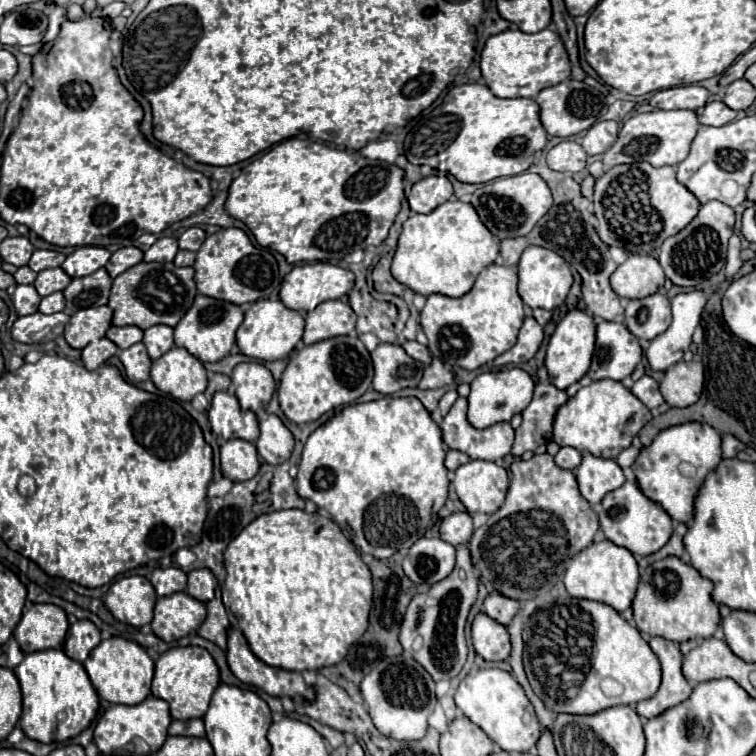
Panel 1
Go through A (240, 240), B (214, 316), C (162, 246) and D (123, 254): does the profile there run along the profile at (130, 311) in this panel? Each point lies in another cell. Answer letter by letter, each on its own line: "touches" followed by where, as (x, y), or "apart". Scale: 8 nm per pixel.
A: touches (194, 279)
B: touches (186, 310)
C: touches (157, 261)
D: touches (127, 269)

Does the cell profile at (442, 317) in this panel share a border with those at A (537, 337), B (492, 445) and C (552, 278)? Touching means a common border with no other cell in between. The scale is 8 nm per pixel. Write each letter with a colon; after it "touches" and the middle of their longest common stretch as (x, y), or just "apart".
A: touches (514, 344)
B: apart
C: touches (517, 289)

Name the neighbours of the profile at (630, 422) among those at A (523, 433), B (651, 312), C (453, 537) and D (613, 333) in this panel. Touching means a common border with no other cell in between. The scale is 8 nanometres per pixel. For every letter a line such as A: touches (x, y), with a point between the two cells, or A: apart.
A: touches (554, 417)
B: apart
C: apart
D: touches (610, 379)

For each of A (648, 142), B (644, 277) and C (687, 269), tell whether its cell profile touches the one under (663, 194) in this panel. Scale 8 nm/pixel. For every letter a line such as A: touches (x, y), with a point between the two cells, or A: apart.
A: touches (641, 161)
B: touches (644, 254)
C: touches (678, 231)

